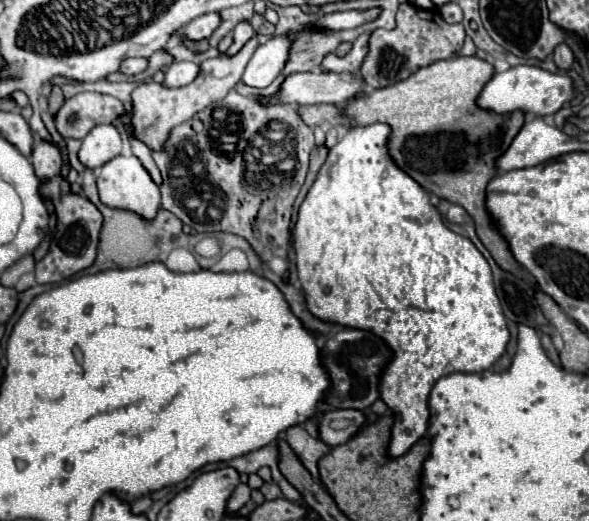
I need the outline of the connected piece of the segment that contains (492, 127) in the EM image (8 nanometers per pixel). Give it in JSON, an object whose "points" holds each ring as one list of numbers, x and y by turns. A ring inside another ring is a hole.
{"points":[[477,55,471,57,449,57,421,67,411,77,383,87,365,89,349,105,345,105,347,115,353,125,369,123,389,123,393,135,389,141,389,153,401,169,405,169,419,185,427,191,443,197,451,203,463,205,475,221,475,229,483,245,493,255,495,263,513,273,517,279,527,281,535,291,537,285,515,261,509,243,499,233,489,211,485,209,485,189,487,183,497,175,497,159,509,149,515,135,525,123,523,111,513,113,493,113,477,107,477,97,485,83,493,77,493,65]]}

